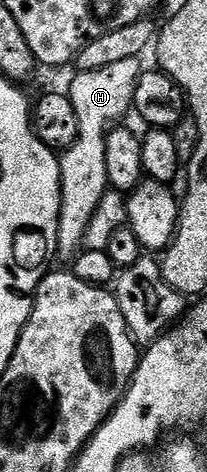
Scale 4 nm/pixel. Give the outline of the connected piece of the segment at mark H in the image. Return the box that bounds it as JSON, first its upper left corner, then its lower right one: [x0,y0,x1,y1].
[57,59,143,261]

